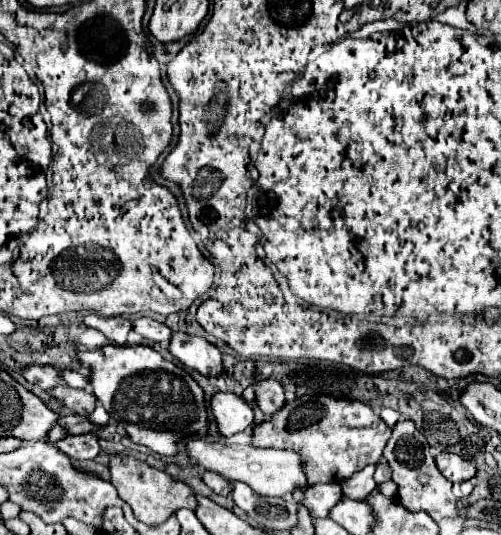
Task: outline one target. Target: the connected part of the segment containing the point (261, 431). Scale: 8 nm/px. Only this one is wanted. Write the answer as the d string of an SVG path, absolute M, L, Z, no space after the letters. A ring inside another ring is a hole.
M303 394L283 404L271 420L253 426L253 446L259 448L289 448L301 456L309 484L341 482L367 464L377 464L391 436L391 428L371 410L371 406L333 398L329 394Z

